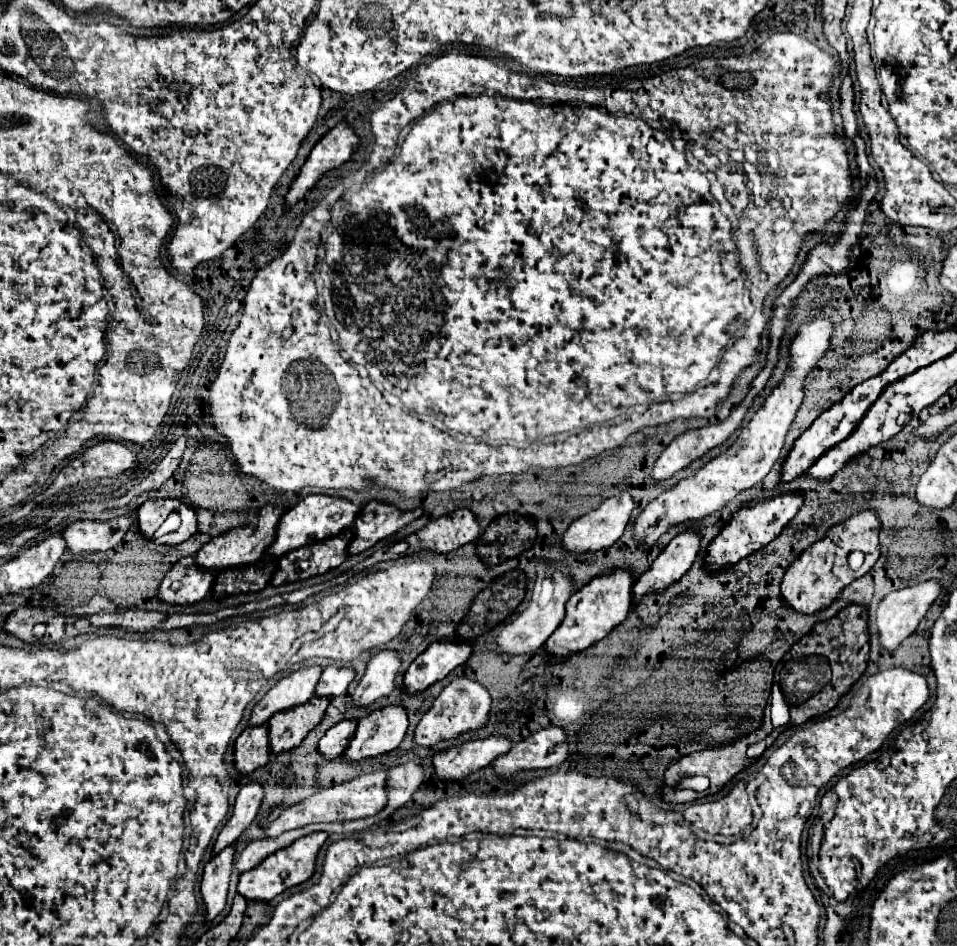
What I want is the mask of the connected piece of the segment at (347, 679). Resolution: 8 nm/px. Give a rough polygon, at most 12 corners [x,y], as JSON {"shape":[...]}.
{"shape":[[328,666],[316,684],[316,696],[346,694],[352,668]]}

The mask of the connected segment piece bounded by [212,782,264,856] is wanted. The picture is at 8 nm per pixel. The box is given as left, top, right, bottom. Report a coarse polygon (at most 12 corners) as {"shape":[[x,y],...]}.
{"shape":[[262,784],[242,786],[232,818],[220,830],[212,856],[232,846],[252,824],[264,796]]}

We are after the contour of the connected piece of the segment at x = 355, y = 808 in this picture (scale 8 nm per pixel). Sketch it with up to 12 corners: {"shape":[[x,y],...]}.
{"shape":[[386,770],[324,788],[264,832],[346,822],[386,806]]}

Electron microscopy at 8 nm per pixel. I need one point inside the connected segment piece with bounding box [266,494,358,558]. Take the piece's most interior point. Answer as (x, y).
(316, 517)

